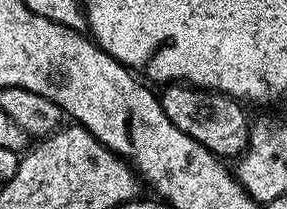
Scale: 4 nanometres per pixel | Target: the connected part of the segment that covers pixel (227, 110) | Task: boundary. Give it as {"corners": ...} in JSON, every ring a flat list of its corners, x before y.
{"corners":[[172,82,162,89,159,101,169,117,169,122,177,126,193,142,201,142,216,158,238,158,247,150,251,137,251,124,242,103,226,96,223,92,212,92,205,88,188,86,182,82]]}

